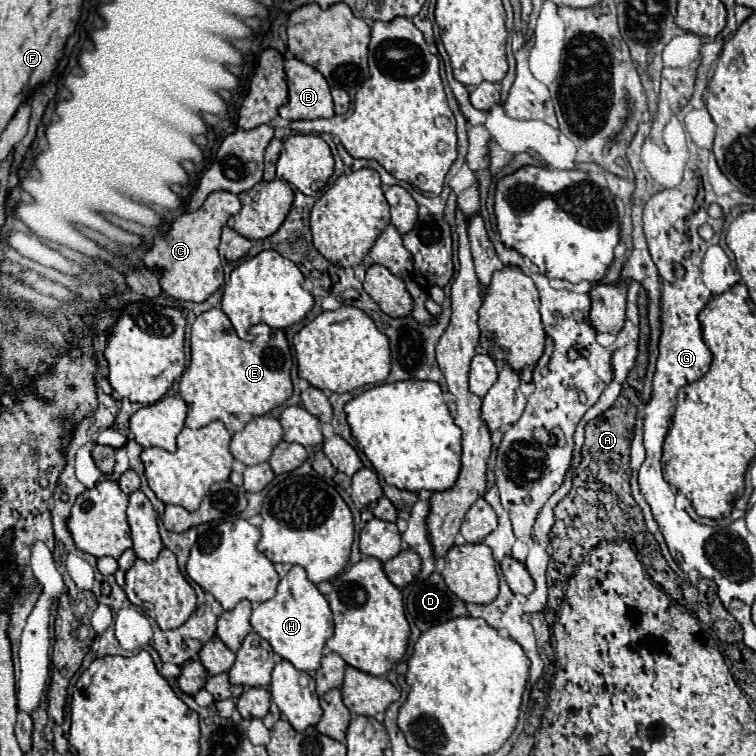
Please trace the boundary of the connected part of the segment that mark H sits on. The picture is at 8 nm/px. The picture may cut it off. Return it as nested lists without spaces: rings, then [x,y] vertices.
[[[294,565],[286,577],[280,579],[276,597],[254,607],[250,623],[254,631],[272,645],[274,653],[290,661],[298,671],[316,671],[320,667],[326,639],[334,635],[330,605],[316,585],[308,581],[306,571],[300,565]]]

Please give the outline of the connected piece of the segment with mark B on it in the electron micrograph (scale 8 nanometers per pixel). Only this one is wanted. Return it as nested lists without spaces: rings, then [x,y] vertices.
[[[286,59],[288,103],[280,107],[280,117],[286,121],[334,117],[330,87],[320,71],[300,59]]]

